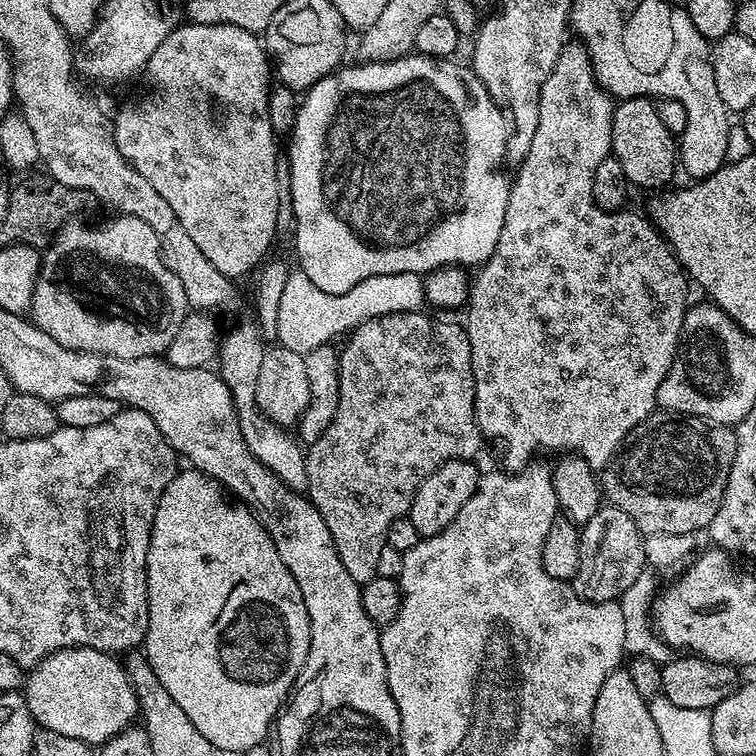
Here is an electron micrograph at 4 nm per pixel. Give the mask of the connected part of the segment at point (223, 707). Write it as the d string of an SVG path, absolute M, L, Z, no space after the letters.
M177 471L170 486L166 486L162 498L156 504L156 513L152 519L146 562L148 629L144 635L142 652L154 674L158 676L158 681L166 686L167 693L182 706L183 713L194 722L194 727L202 733L202 738L206 738L206 742L210 742L217 753L242 754L254 746L264 744L267 736L269 739L270 729L276 717L280 715L300 679L300 671L304 668L310 650L310 614L306 614L306 602L302 598L302 590L298 590L298 582L294 582L294 574L290 574L290 570L286 570L286 562L278 558L278 550L270 534L260 525L255 515L247 507L229 499L225 489L210 479L206 473L187 471Z

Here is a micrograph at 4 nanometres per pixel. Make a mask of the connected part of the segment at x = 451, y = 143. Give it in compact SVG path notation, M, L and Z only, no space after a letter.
M409 54L398 58L397 60L387 60L381 64L369 64L367 62L356 62L353 68L341 66L336 71L331 72L326 78L322 78L312 88L307 89L303 93L304 101L300 104L300 109L296 112L296 121L292 124L292 141L288 144L288 160L292 163L292 216L296 219L296 256L300 259L298 264L299 271L303 272L306 278L310 278L310 282L314 282L314 286L318 286L318 290L326 290L326 294L334 294L341 296L346 294L354 286L358 286L358 282L362 282L366 278L374 278L382 274L427 274L437 272L439 268L451 268L453 266L469 266L468 264L476 264L475 266L483 266L489 258L494 254L494 250L498 246L498 240L502 234L502 226L506 222L506 206L508 205L508 190L510 187L509 177L504 177L500 173L500 163L505 163L508 154L508 134L510 131L509 121L506 119L505 113L499 104L493 102L490 94L486 90L486 86L482 86L482 82L474 74L469 75L468 84L464 81L464 76L460 73L460 68L448 58L436 59L430 56L422 56L419 54Z

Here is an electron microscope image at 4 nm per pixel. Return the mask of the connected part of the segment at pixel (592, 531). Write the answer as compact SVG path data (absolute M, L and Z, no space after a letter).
M602 506L579 531L580 565L574 581L576 595L595 604L619 601L630 582L646 570L645 537L638 526L634 526L634 518L630 518L630 514L611 506Z

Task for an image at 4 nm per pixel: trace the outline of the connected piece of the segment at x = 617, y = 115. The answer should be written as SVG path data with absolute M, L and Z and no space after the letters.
M637 94L615 105L611 155L622 162L622 171L626 173L629 185L660 188L656 190L664 190L671 185L668 183L672 175L678 172L678 140L670 134L670 130L666 130L666 126L662 126L655 103L649 97Z

